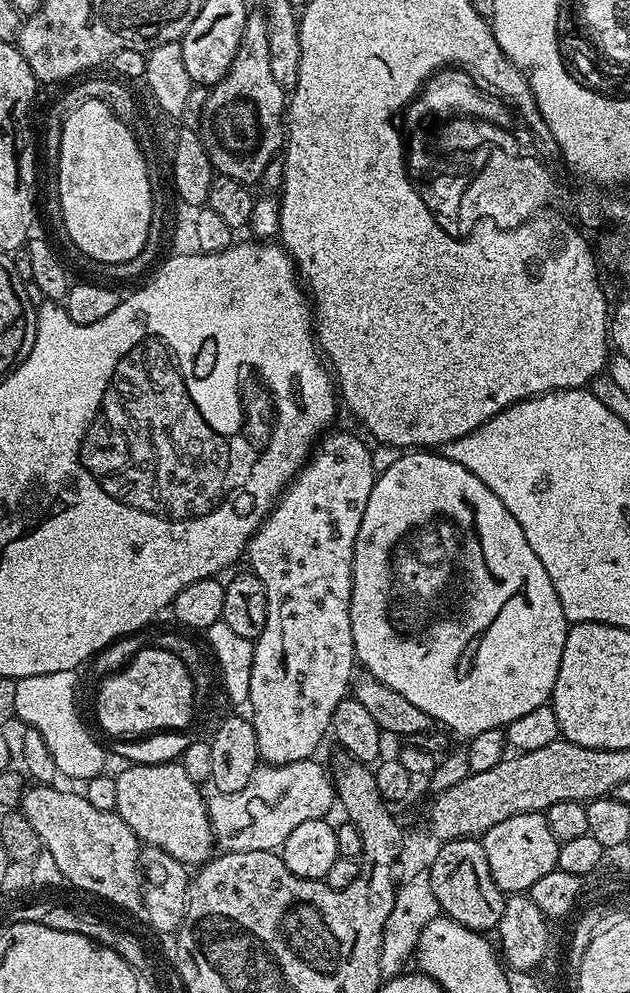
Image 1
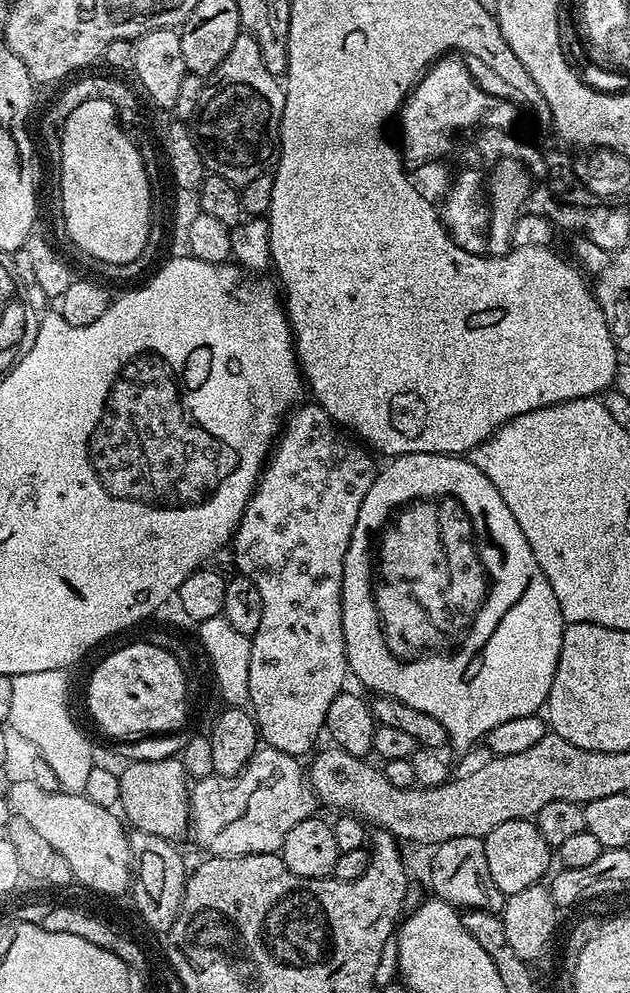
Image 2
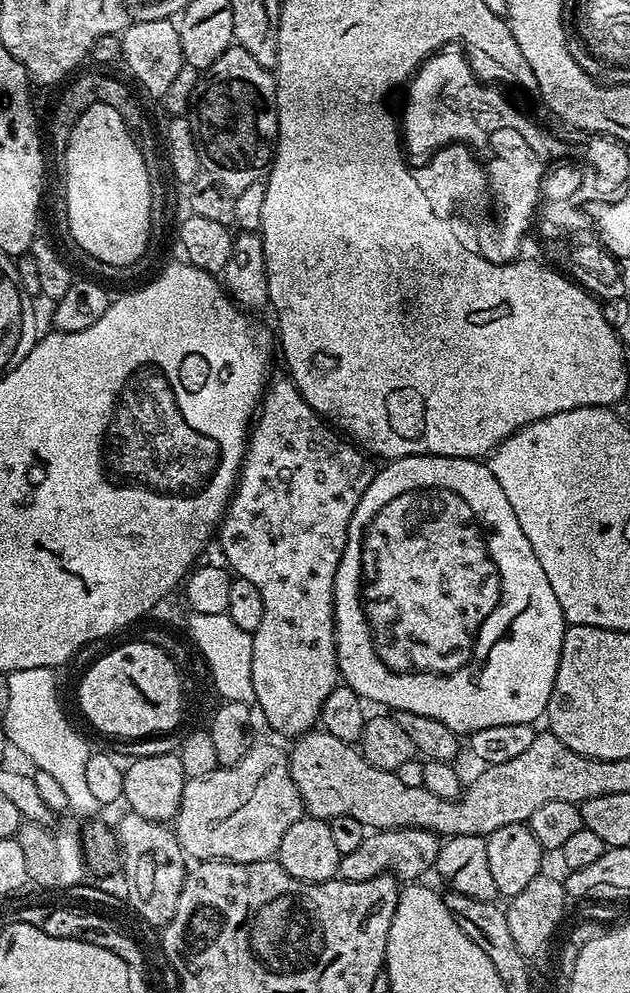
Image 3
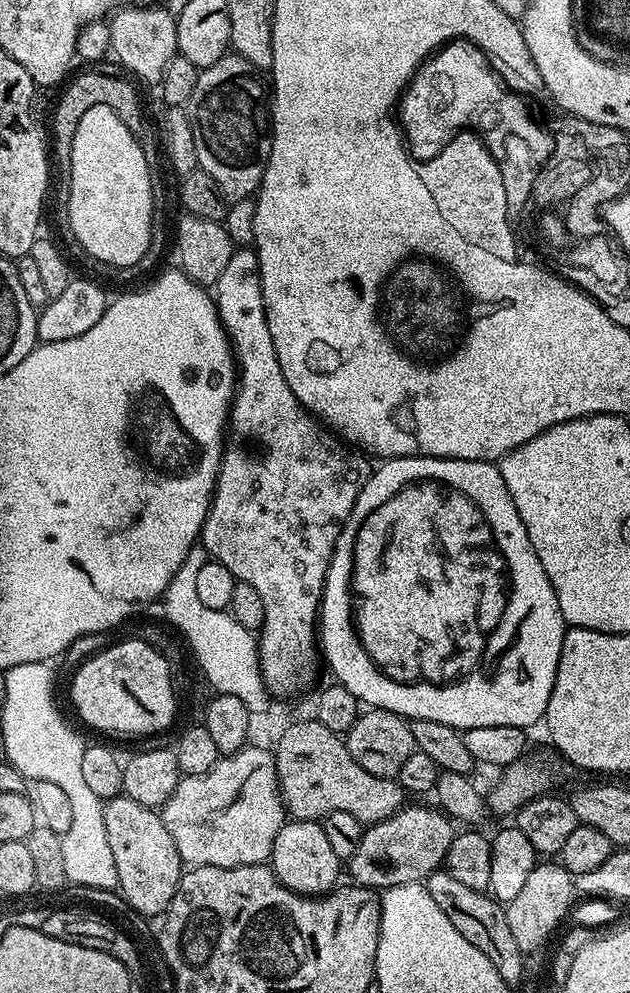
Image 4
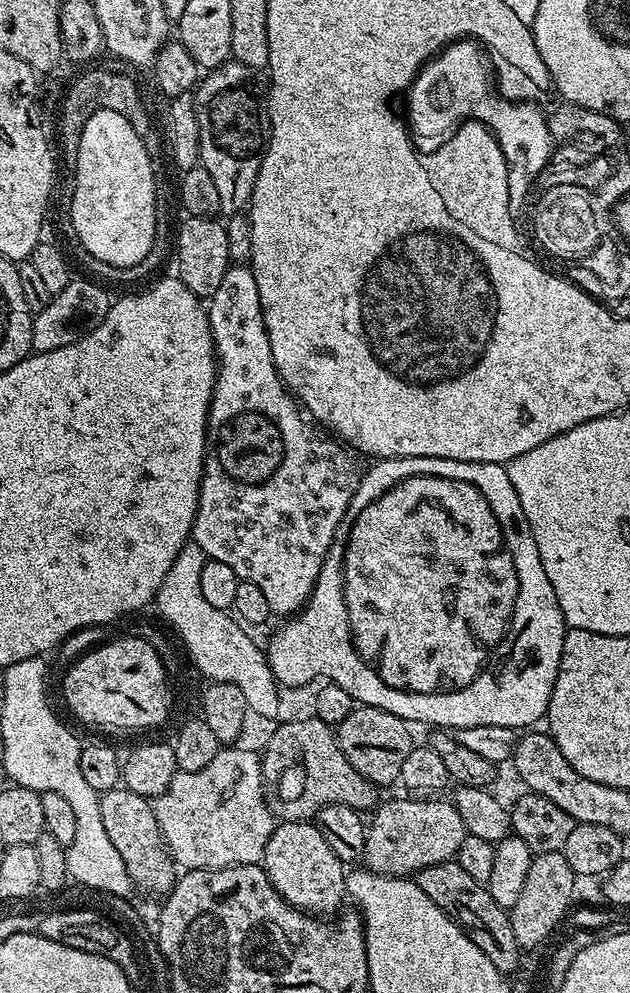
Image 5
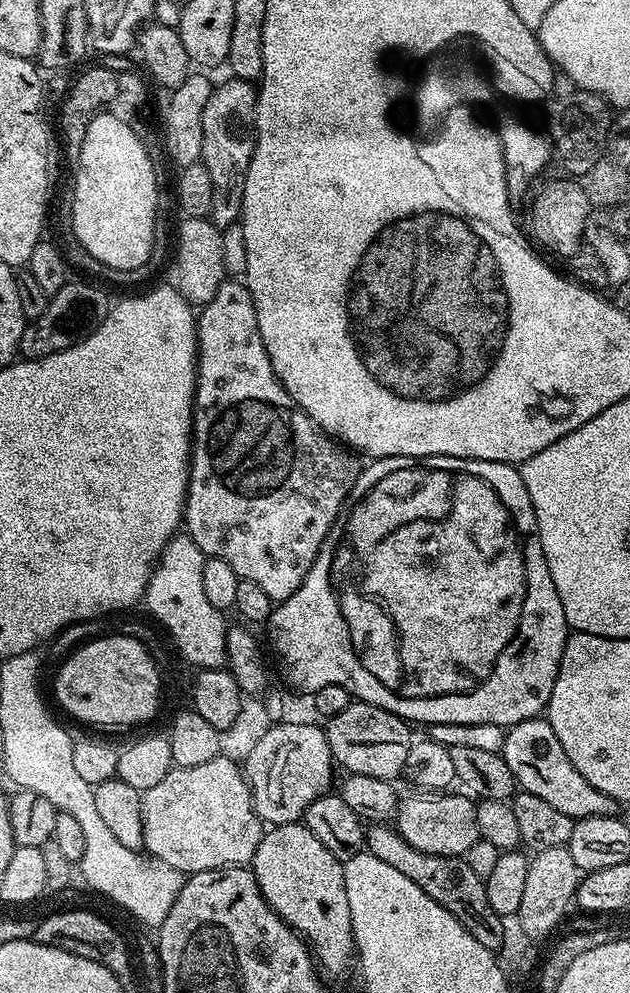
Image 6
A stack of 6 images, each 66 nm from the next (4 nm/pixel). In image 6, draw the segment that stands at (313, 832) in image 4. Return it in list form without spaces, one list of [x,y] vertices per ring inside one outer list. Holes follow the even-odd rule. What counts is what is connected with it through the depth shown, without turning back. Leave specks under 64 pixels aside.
[[[297,822],[269,827],[261,835],[250,867],[264,901],[304,937],[319,967],[332,976],[342,975],[354,960],[350,902],[346,898],[342,861],[330,854],[303,822]]]

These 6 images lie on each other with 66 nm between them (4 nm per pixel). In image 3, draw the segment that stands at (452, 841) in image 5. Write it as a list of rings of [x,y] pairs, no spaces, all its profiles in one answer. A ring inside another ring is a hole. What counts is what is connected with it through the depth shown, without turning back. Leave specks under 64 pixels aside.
[[[386,828],[369,831],[356,849],[341,856],[339,879],[366,882],[375,876],[391,873],[401,882],[419,881],[423,877],[420,876],[423,872],[433,871],[441,843],[441,837],[435,832],[427,832],[421,828]]]

